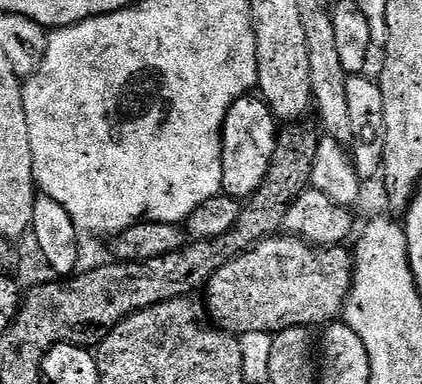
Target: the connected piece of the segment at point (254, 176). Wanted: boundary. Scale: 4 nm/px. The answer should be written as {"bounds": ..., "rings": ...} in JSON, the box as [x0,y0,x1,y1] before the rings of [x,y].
{"bounds":[222,98,277,201],"rings":[[[262,98],[238,99],[223,122],[223,189],[222,194],[246,201],[269,173],[277,146],[277,120]]]}

